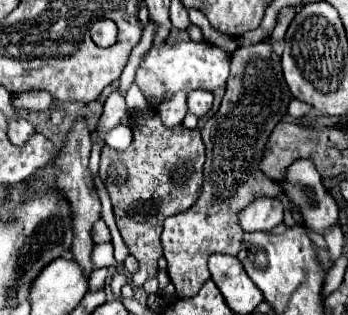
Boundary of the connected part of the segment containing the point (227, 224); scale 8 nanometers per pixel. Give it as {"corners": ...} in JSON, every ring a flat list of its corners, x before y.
{"corners":[[263,41,251,47,239,47,233,53,231,75,221,107,201,129,207,149,203,191,191,209,165,219,161,243,177,297,193,297,203,283,209,281,207,259,213,253,239,253,239,241,243,237,239,213,257,197,277,197,281,193,281,185,259,169,265,143,293,99,283,79,281,65,271,61,271,51,271,43]]}

